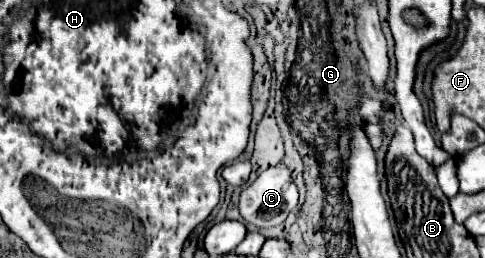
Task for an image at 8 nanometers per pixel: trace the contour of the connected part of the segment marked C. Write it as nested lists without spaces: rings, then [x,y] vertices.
[[[278,164],[272,166],[268,170],[264,170],[250,186],[246,186],[240,194],[240,214],[246,222],[258,226],[258,228],[270,228],[270,226],[278,226],[286,220],[288,212],[294,210],[298,204],[298,188],[292,180],[292,172],[288,166]]]

